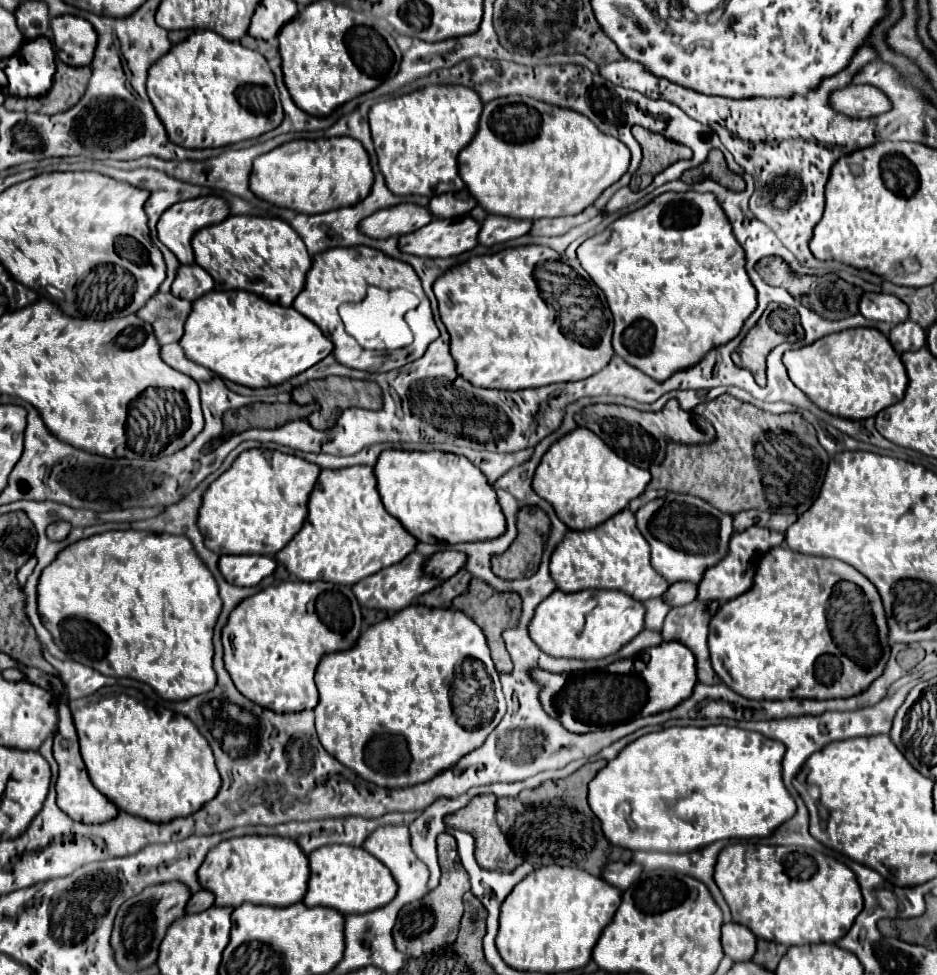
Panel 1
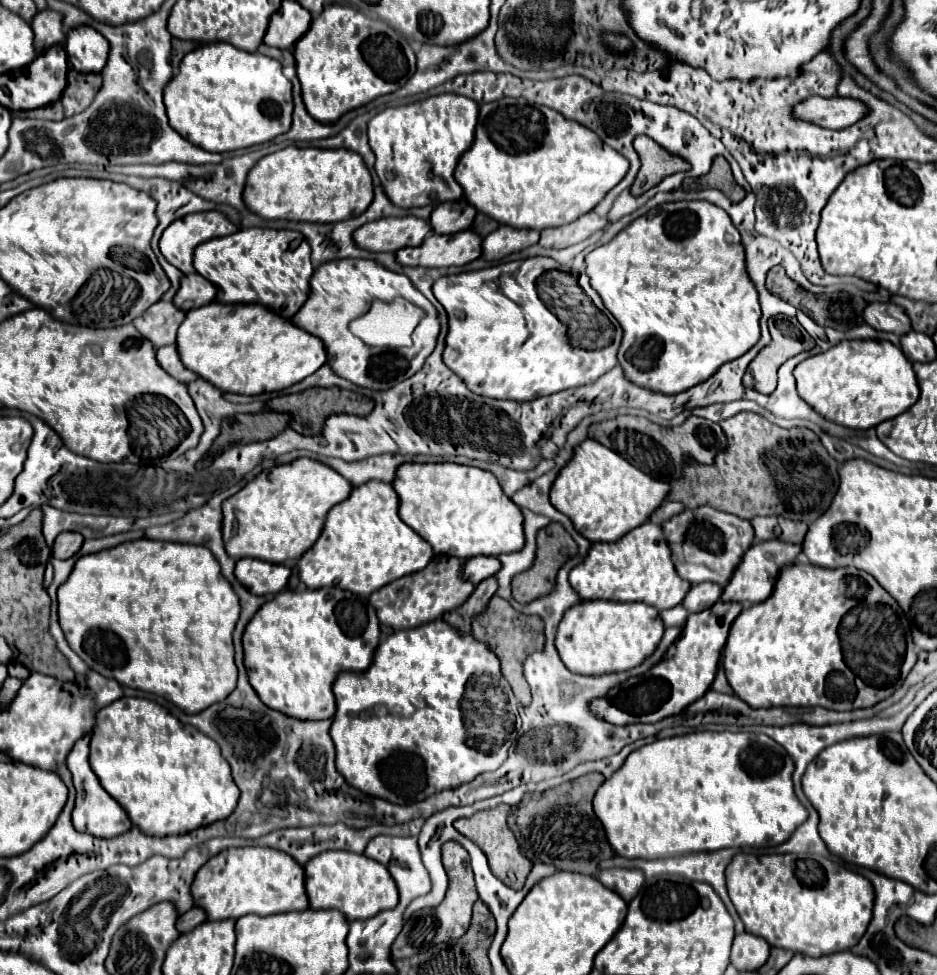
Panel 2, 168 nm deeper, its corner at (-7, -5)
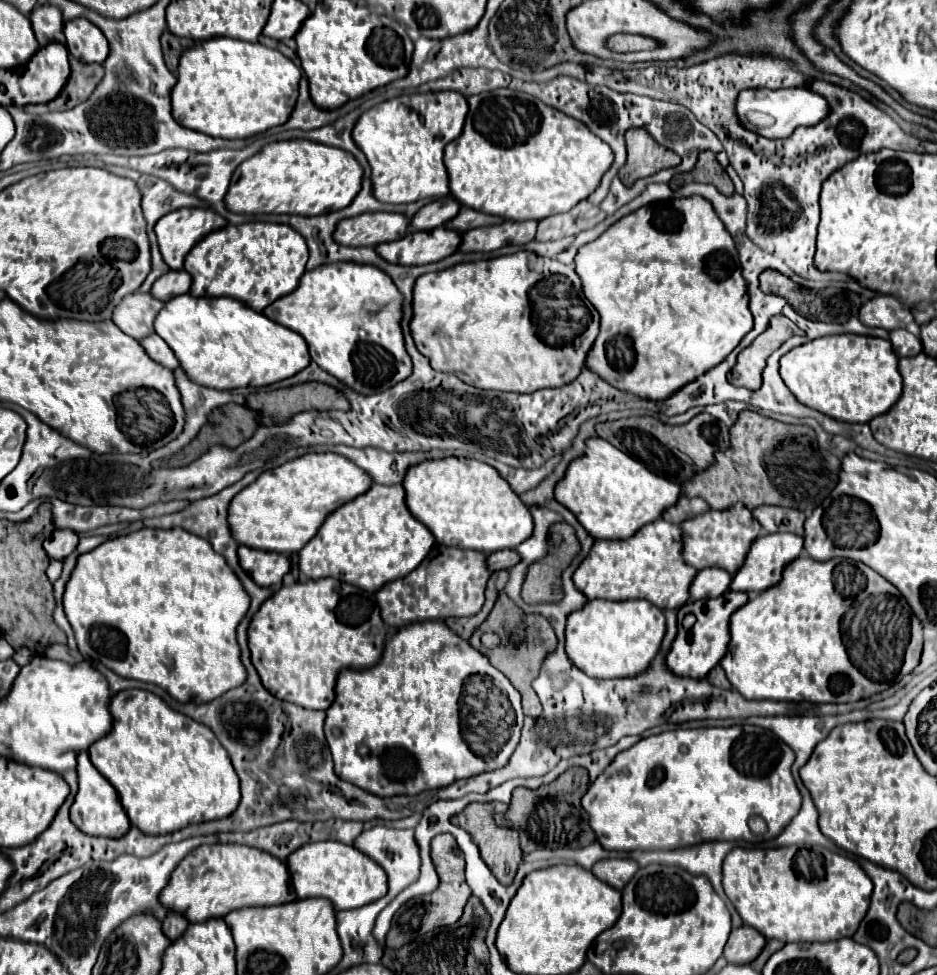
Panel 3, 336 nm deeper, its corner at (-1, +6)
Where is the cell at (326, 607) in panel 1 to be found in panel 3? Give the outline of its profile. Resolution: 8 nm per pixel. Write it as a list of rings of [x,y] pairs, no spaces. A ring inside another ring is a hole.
[[[334,578],[282,586],[276,594],[270,596],[270,600],[266,600],[266,604],[262,604],[258,616],[254,616],[254,620],[248,626],[250,660],[258,670],[262,686],[280,700],[294,702],[310,710],[328,710],[334,702],[334,684],[338,672],[342,668],[362,670],[374,666],[382,656],[384,642],[386,630],[380,618],[376,596],[358,586]]]

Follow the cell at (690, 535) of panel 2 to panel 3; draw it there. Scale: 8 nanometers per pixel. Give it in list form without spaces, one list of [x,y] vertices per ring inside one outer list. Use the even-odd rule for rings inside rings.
[[[734,504],[726,510],[706,510],[694,518],[688,518],[680,524],[682,528],[682,556],[684,562],[702,570],[706,566],[722,568],[730,574],[742,566],[750,542],[760,534],[760,524],[754,520],[752,512],[744,504]]]

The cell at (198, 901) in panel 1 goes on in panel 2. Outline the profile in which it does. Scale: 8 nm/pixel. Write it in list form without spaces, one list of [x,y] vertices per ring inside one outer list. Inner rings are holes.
[[[192,907],[190,911],[186,911],[184,915],[178,917],[178,921],[176,921],[176,929],[178,929],[180,933],[188,933],[188,931],[192,931],[194,927],[198,927],[198,925],[204,923],[204,921],[206,921],[204,911],[198,909],[198,907]]]

